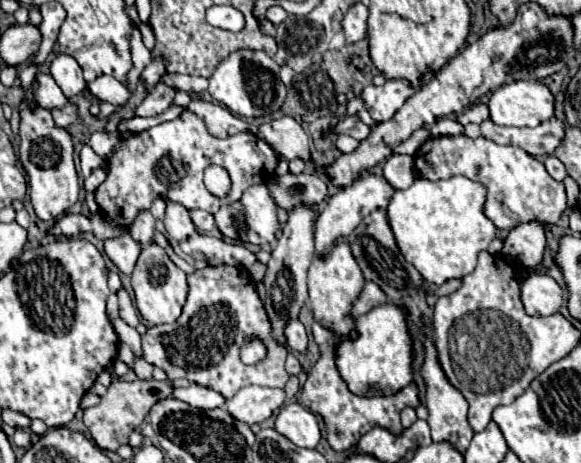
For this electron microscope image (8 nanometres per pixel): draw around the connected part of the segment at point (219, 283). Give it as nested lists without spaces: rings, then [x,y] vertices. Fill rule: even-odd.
[[[217,265],[187,275],[187,283],[189,295],[181,317],[173,325],[153,325],[143,335],[143,359],[161,367],[169,379],[185,377],[221,393],[225,399],[231,399],[245,385],[285,387],[289,379],[285,371],[287,349],[273,339],[271,321],[249,273],[237,267]],[[249,335],[263,339],[269,347],[267,359],[259,365],[243,365],[239,359],[239,347]]]

